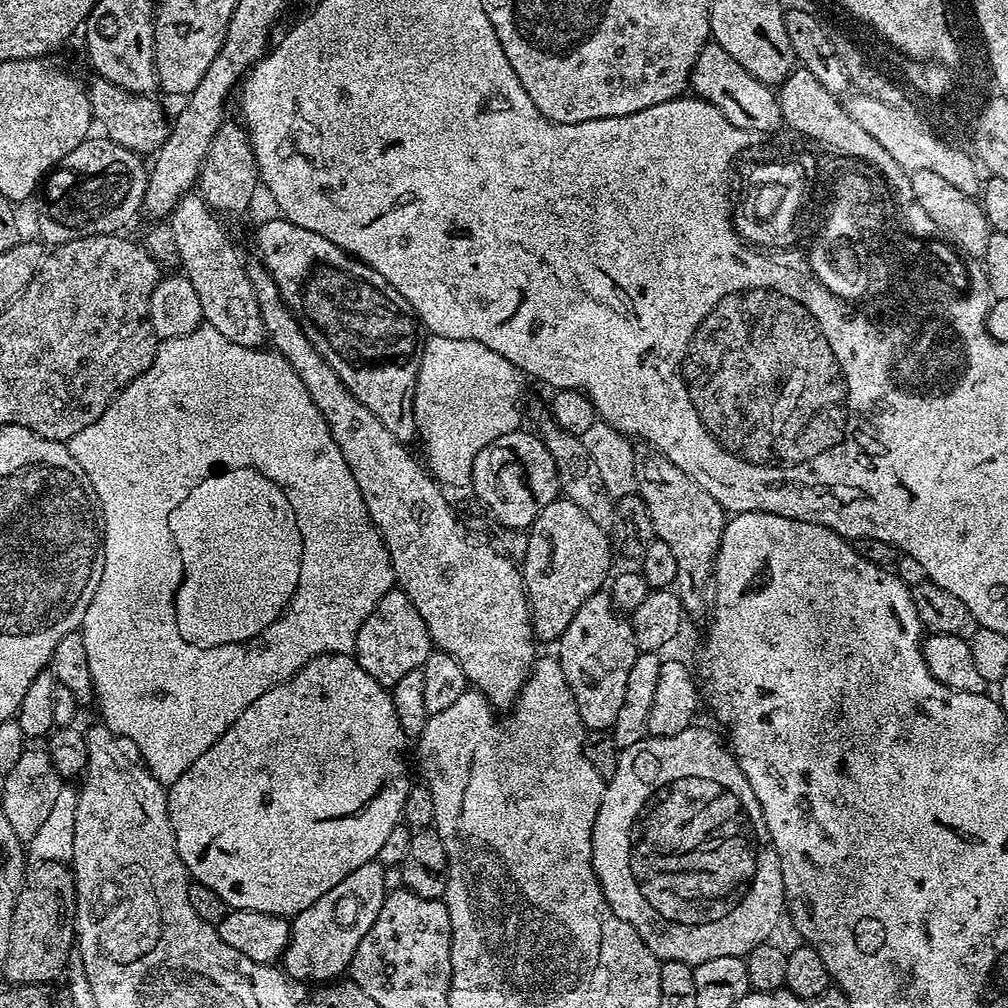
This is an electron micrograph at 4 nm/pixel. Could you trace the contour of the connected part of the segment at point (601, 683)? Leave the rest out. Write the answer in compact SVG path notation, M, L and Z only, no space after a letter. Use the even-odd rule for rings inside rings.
M601 590L578 606L578 614L570 618L570 626L560 635L558 647L562 674L566 674L585 729L593 732L611 729L614 718L618 718L622 697L626 695L626 681L638 655L631 619L618 611L607 591Z

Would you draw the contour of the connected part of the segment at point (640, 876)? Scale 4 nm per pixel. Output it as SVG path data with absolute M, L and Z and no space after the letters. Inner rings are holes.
M693 726L682 730L682 734L648 736L634 742L634 746L629 748L628 752L621 753L614 774L607 777L602 802L594 818L592 865L594 874L602 886L602 894L610 910L614 910L614 914L618 914L622 922L630 922L630 926L638 930L642 942L646 942L646 946L650 946L650 950L662 962L675 960L698 965L702 962L710 962L710 958L731 956L743 958L750 950L754 950L754 946L765 943L775 928L781 927L782 917L786 912L782 866L776 848L772 845L772 839L768 837L762 806L758 798L754 798L754 790L750 790L750 782L746 782L746 774L737 766L736 757L726 747L721 737L720 740L710 729Z

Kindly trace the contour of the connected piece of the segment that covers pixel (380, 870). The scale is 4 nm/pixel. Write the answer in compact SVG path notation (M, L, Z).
M377 862L358 866L358 870L354 870L354 874L346 874L334 890L326 890L314 906L306 906L306 910L291 917L282 968L293 981L332 982L351 969L358 942L366 938L366 930L374 926L378 910L382 910L386 895L384 873L385 866Z

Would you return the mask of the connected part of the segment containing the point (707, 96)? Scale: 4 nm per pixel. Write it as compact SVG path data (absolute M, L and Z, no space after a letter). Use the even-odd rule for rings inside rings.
M709 42L700 49L692 67L691 91L701 96L704 104L713 104L734 126L738 126L741 133L760 132L756 134L772 134L782 128L780 118L780 102L777 93L769 85L758 78L754 78L722 46Z

